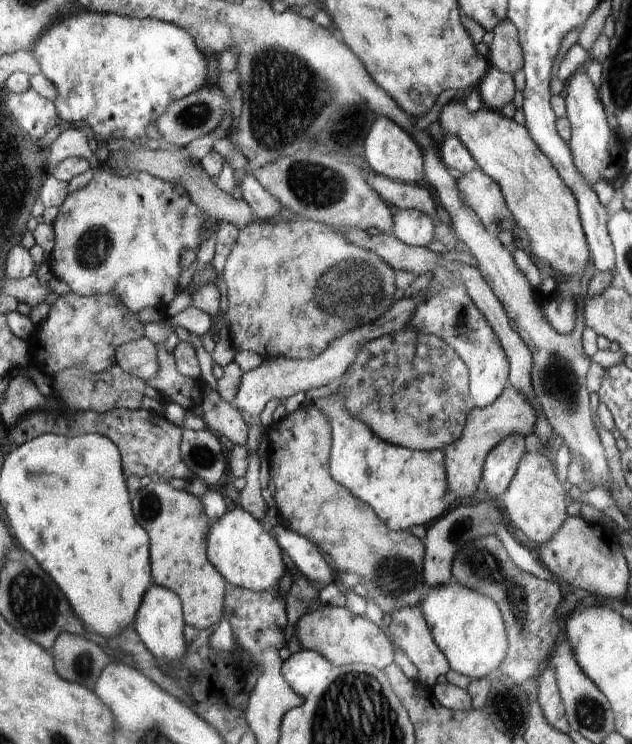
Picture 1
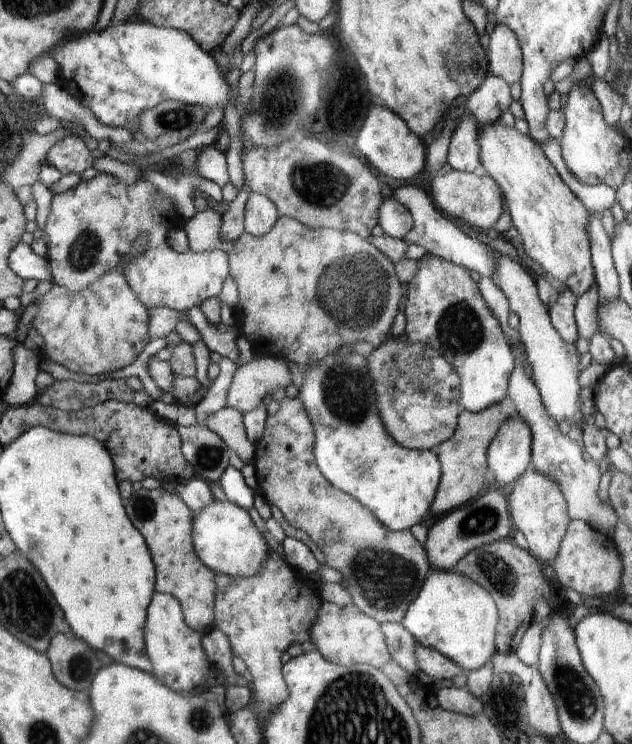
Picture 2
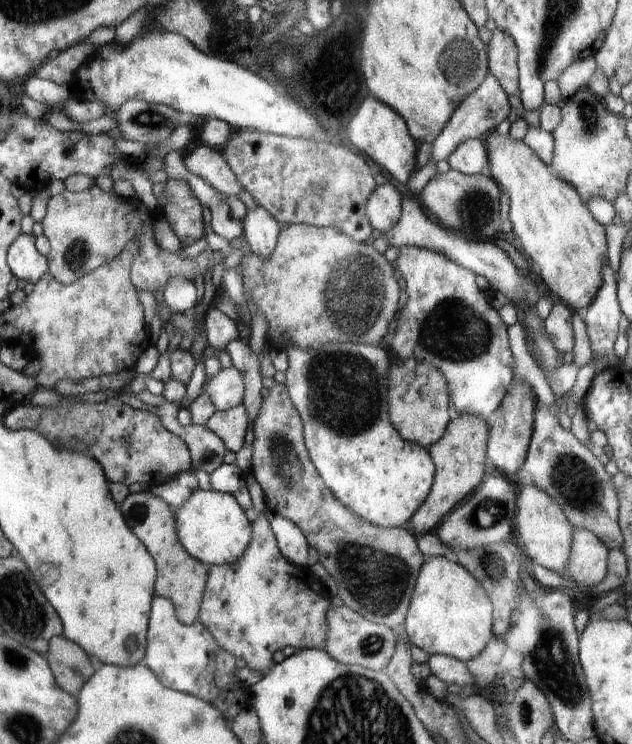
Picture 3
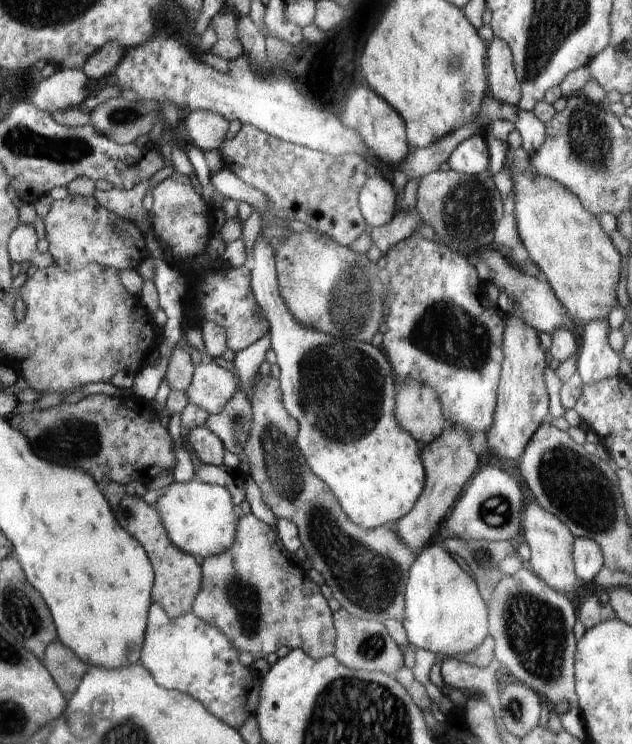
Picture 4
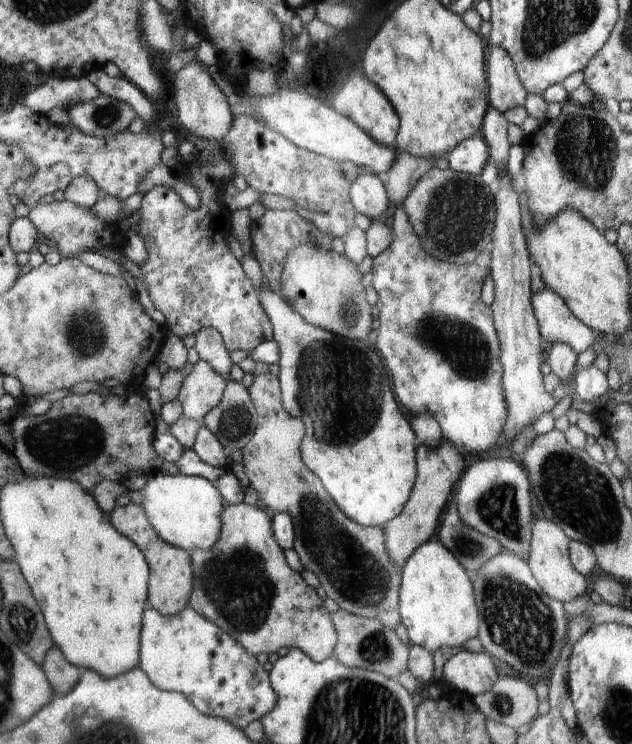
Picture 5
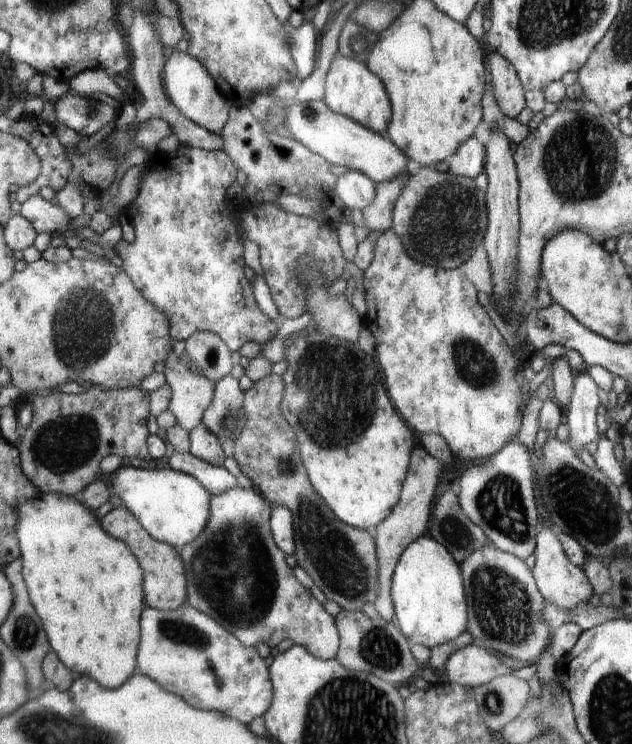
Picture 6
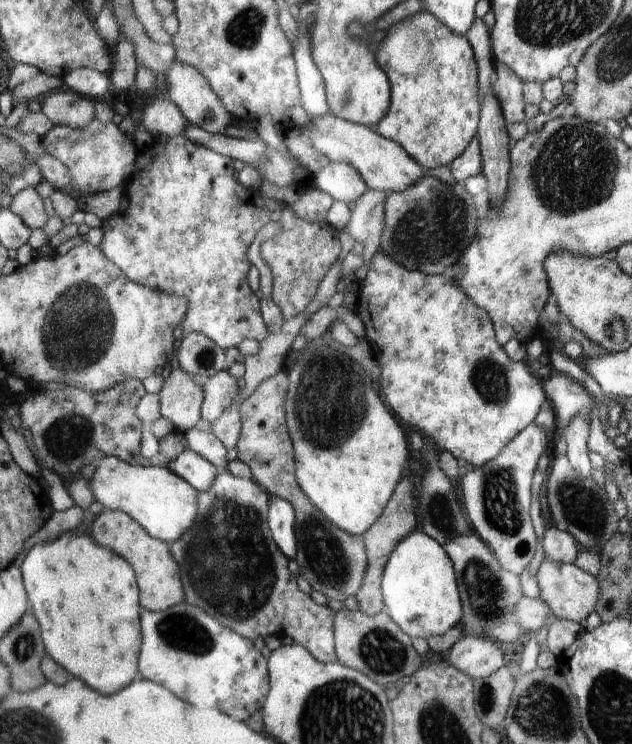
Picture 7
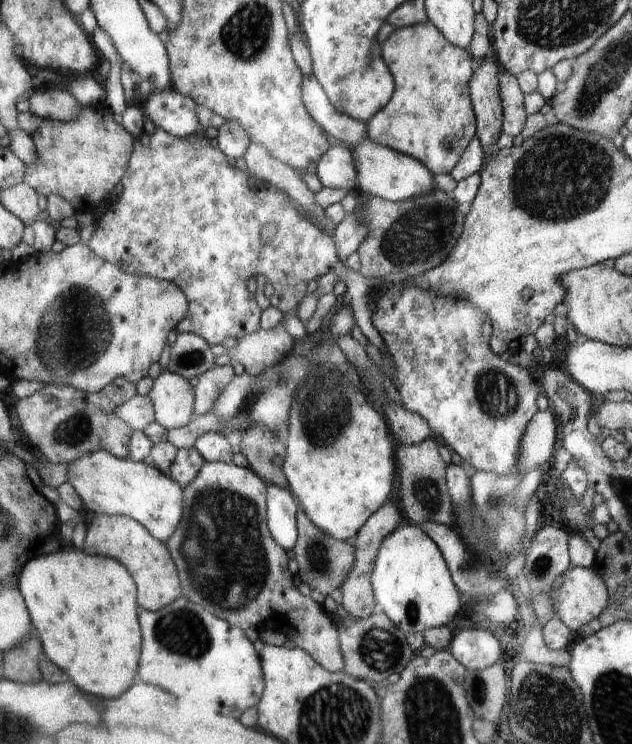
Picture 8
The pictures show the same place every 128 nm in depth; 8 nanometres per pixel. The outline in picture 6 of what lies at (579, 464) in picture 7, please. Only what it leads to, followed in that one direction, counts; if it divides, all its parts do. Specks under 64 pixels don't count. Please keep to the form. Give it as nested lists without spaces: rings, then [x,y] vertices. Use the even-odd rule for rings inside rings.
[[[580,373],[574,380],[570,405],[564,412],[564,422],[569,430],[568,441],[576,448],[582,448],[589,442],[599,440],[596,427],[596,410],[599,397],[596,384],[589,373]]]

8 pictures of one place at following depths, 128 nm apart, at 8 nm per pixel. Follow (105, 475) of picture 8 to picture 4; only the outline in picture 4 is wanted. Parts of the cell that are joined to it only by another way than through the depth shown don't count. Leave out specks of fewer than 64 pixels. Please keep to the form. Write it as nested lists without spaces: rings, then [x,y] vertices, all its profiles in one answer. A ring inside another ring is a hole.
[[[196,479],[187,483],[173,482],[154,503],[167,534],[180,550],[195,554],[203,560],[221,555],[234,544],[239,530],[240,514],[236,512],[231,494],[226,488]]]

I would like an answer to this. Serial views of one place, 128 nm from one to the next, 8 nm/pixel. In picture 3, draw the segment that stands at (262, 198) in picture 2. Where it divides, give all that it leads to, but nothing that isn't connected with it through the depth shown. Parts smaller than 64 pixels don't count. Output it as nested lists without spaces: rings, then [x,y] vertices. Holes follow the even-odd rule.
[[[258,205],[254,210],[247,209],[241,221],[243,235],[248,241],[248,251],[261,257],[270,257],[279,238],[279,222],[265,209]]]

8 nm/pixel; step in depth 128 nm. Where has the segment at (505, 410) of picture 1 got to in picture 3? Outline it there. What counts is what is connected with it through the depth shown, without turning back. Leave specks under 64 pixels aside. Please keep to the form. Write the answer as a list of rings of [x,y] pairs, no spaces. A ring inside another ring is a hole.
[[[459,414],[458,418],[450,421],[444,436],[429,447],[435,463],[435,482],[431,488],[432,498],[428,498],[428,502],[423,502],[420,514],[416,514],[416,518],[412,518],[412,522],[409,523],[409,529],[416,538],[422,532],[430,532],[432,528],[436,528],[442,522],[442,516],[452,512],[456,504],[463,502],[468,494],[472,494],[483,484],[486,447],[489,440],[488,426],[482,417]]]

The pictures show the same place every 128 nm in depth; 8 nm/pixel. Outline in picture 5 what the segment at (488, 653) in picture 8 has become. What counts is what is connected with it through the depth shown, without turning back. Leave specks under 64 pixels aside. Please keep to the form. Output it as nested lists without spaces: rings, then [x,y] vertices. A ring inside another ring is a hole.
[[[464,650],[444,663],[443,678],[471,697],[488,692],[498,680],[498,674],[488,653]]]

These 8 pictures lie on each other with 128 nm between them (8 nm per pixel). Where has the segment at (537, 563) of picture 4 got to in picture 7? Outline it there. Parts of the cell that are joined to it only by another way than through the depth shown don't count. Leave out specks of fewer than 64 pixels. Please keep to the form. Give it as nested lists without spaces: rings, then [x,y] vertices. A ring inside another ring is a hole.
[[[545,558],[535,575],[541,592],[541,599],[548,604],[558,619],[580,624],[592,611],[600,598],[600,586],[594,575],[588,574],[574,563],[563,563]]]

